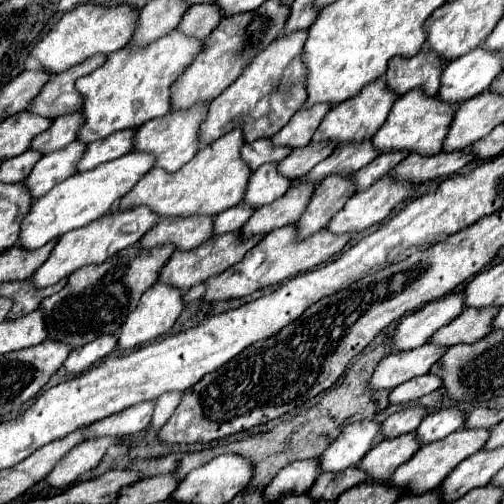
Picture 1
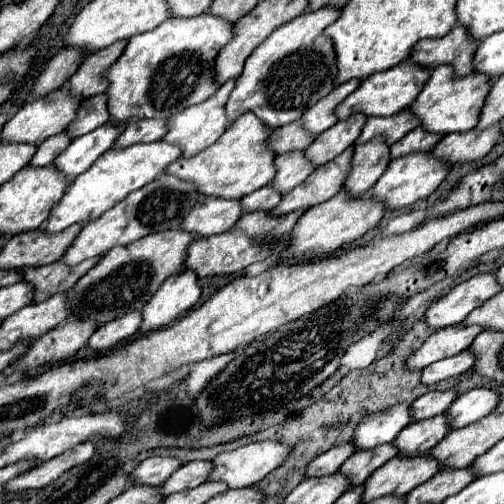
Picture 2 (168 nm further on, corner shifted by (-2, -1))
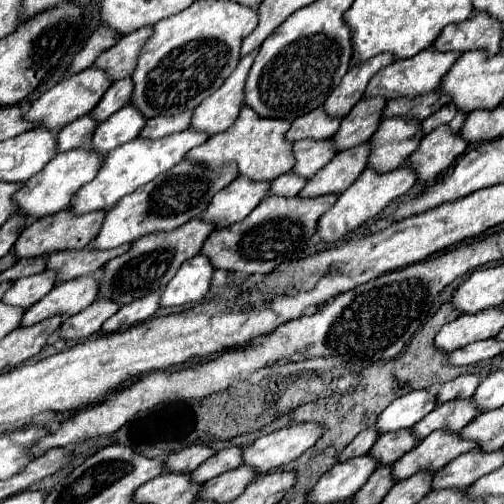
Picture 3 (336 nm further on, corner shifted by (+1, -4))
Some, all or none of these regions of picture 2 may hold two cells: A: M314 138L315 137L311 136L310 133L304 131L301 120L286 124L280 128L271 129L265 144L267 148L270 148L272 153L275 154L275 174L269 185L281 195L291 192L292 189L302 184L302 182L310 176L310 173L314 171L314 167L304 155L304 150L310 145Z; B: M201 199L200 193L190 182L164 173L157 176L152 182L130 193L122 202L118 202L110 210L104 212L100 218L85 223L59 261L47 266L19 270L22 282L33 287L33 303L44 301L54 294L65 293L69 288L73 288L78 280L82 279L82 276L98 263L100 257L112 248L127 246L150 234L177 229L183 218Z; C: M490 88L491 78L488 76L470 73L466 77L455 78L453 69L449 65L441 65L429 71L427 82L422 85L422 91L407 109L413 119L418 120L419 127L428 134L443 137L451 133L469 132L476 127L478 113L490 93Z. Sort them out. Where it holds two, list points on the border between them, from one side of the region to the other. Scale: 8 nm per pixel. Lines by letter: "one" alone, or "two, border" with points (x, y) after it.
A: two, border (303, 151), (296, 149), (279, 153), (275, 156)
B: two, border (99, 257), (90, 257), (71, 266), (59, 261)
C: one

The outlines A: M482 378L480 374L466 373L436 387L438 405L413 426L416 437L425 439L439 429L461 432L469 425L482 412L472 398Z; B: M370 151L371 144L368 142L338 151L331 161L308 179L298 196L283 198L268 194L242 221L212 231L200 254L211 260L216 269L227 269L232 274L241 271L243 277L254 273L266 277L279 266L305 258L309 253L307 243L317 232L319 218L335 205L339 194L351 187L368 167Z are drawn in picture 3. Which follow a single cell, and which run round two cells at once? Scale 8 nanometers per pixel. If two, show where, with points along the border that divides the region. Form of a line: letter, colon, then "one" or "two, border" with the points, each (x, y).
A: two, border (471, 398), (454, 398), (438, 404)
B: two, border (338, 194), (331, 192), (318, 196), (297, 196)

